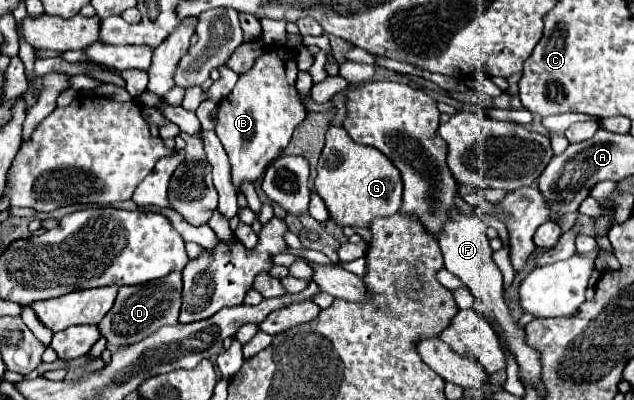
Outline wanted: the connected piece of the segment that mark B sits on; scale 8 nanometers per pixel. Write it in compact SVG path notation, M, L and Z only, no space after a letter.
M272 48L256 60L250 72L240 76L234 90L220 102L216 134L232 164L232 186L236 186L236 194L242 192L242 182L256 182L264 176L264 170L282 156L294 128L304 120L306 110L294 88L296 76L294 52L288 48Z

